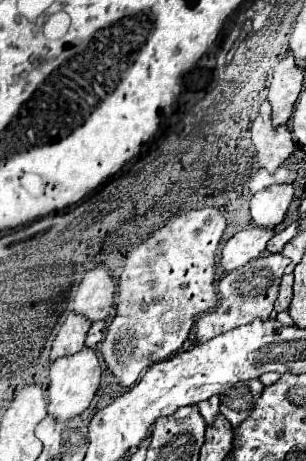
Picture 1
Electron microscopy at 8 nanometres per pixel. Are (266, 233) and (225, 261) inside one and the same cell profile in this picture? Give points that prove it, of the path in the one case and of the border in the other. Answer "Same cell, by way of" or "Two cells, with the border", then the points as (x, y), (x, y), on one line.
Same cell, by way of (254, 248)

